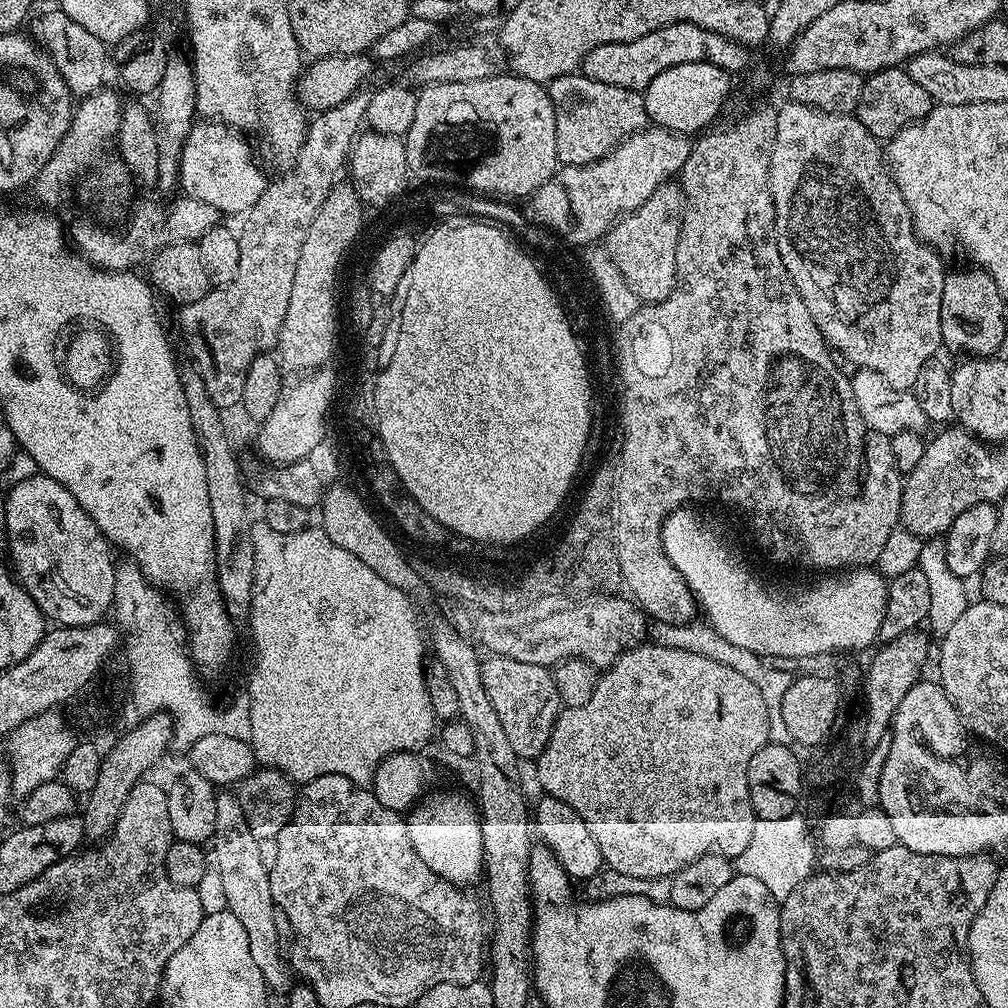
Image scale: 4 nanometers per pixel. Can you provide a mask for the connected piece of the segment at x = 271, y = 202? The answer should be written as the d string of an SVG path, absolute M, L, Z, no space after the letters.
M361 90L346 102L325 112L317 112L308 121L308 132L304 145L292 167L278 180L269 183L262 198L254 202L249 212L243 213L244 225L238 228L238 274L234 282L213 287L198 302L190 305L192 312L192 364L199 372L209 397L217 408L227 410L236 408L242 398L242 386L246 382L246 370L256 356L271 353L280 340L282 322L286 318L286 305L290 302L290 290L294 286L294 270L298 267L298 254L302 254L302 242L310 222L318 214L329 192L336 187L340 168L345 167L346 157L351 153L358 133L365 123L364 115L368 105L369 93Z

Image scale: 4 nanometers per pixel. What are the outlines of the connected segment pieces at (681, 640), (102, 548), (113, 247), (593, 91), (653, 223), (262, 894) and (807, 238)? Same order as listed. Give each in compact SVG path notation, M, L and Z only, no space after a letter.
M656 622L651 625L650 636L653 641L662 646L670 646L674 650L690 650L690 654L702 654L702 658L714 658L714 662L722 662L722 666L730 666L730 670L738 670L745 678L750 678L758 690L762 690L762 699L766 701L766 710L770 718L770 740L774 744L791 745L790 730L786 730L786 722L782 719L782 698L786 690L790 690L794 676L785 671L774 670L768 665L765 657L757 652L745 650L743 646L734 646L734 642L726 642L726 638L718 635L707 623L689 622L686 624L664 624Z
M43 474L25 475L18 486L7 489L2 502L6 506L6 530L8 531L7 551L12 552L14 575L20 584L34 598L41 612L49 621L66 628L77 628L87 624L98 624L109 615L114 598L114 574L117 561L112 560L113 545L94 526L82 506L54 478Z
M181 195L179 199L180 201L169 212L156 204L144 204L141 208L134 209L128 225L121 232L107 232L100 224L80 220L70 228L71 243L79 255L97 268L106 268L109 272L135 269L137 267L135 264L143 265L149 257L167 244L199 242L202 234L206 234L206 230L217 227L218 213L214 210L214 206L198 202L186 195Z
M582 74L559 76L548 81L548 97L554 106L554 126L558 138L558 161L565 164L589 164L602 158L627 136L649 127L644 97L622 86L606 86Z
M669 182L658 186L642 206L638 206L627 216L620 217L606 233L606 247L614 266L626 278L626 286L637 298L644 302L659 302L667 300L668 295L676 285L676 259L678 258L678 238L684 221L684 191L680 189L679 183Z
M228 790L221 791L214 806L214 834L210 841L214 870L222 880L227 911L232 912L234 918L238 918L238 922L242 922L246 930L250 958L254 958L269 989L273 993L284 994L294 983L294 969L278 946L278 934L274 927L277 906L270 894L269 868L261 863L259 842L250 831L250 826L246 826L246 816L242 814L242 808L238 806L235 795Z
M787 103L776 108L778 134L774 134L774 150L770 154L770 194L776 211L776 241L778 254L782 254L782 266L786 266L794 286L798 286L798 294L802 294L802 302L806 302L806 310L810 310L820 333L835 351L846 354L857 363L859 369L869 368L874 370L874 374L882 374L882 378L886 378L894 390L915 389L922 366L942 348L942 286L946 267L940 261L943 260L941 253L925 244L916 233L908 203L894 182L881 141L870 134L870 130L866 130L866 126L862 126L854 114L826 114L810 106Z

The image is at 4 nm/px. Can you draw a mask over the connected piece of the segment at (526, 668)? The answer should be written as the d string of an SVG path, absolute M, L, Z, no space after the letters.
M495 654L487 658L489 660L485 659L480 666L482 686L490 696L490 703L498 714L498 722L502 722L506 738L510 738L510 746L514 746L514 754L521 761L535 761L546 746L554 722L562 711L555 675L543 664L514 662L514 658Z

